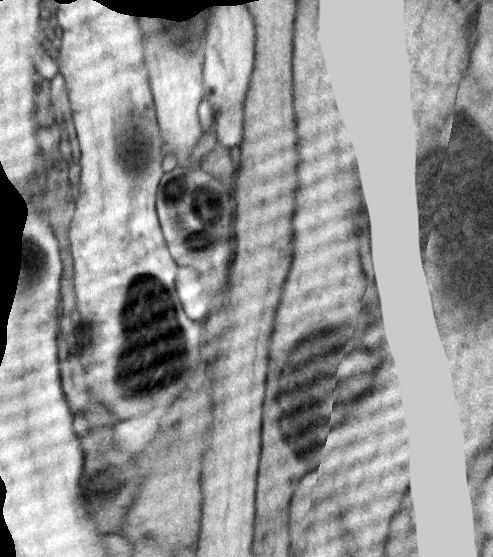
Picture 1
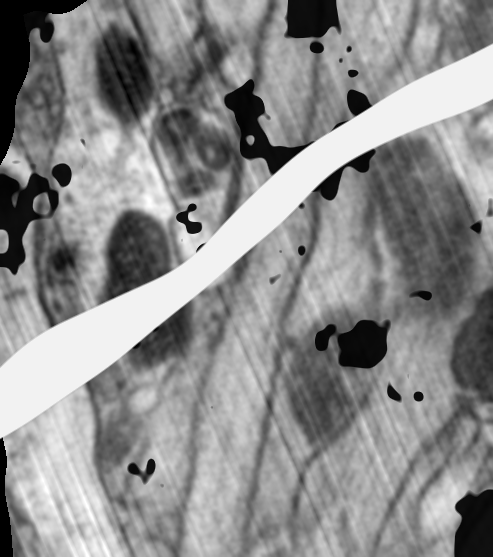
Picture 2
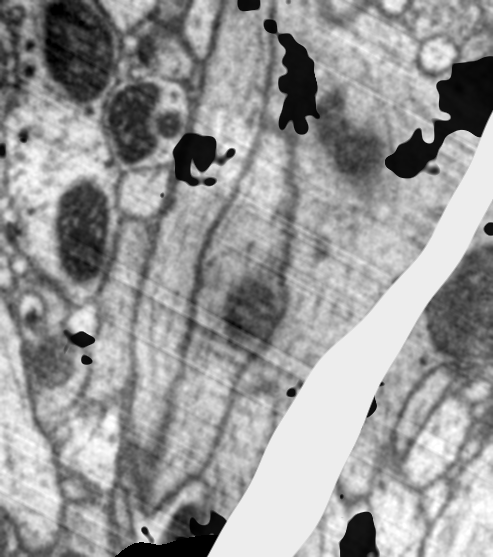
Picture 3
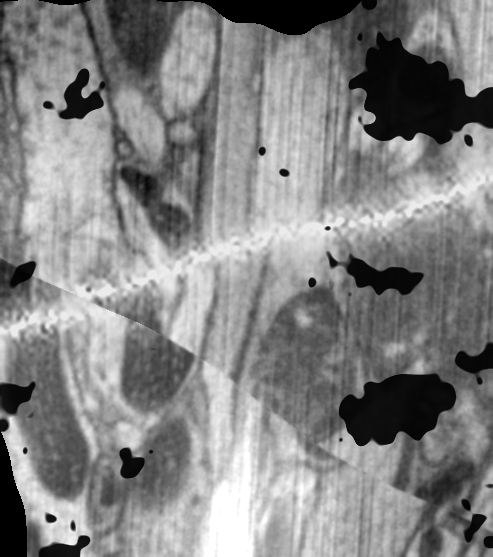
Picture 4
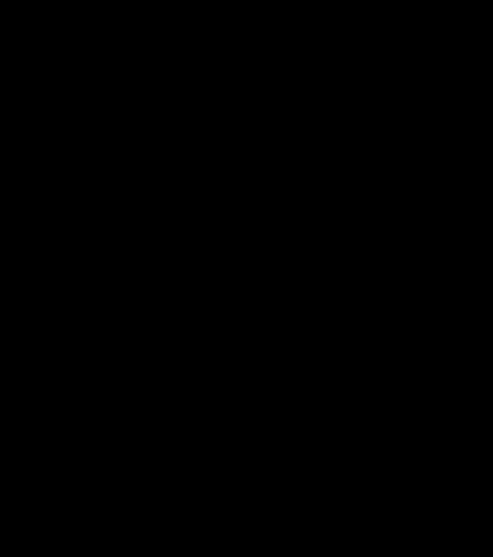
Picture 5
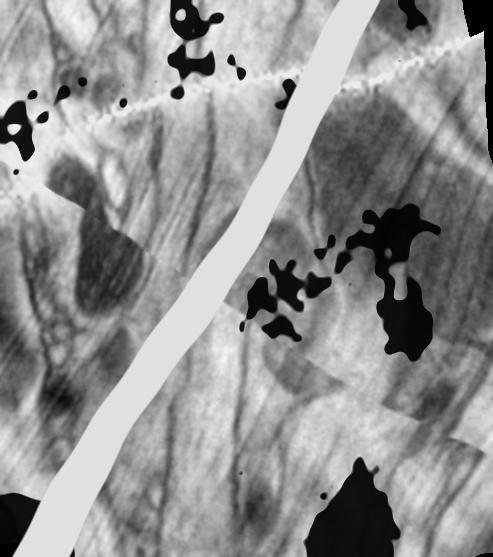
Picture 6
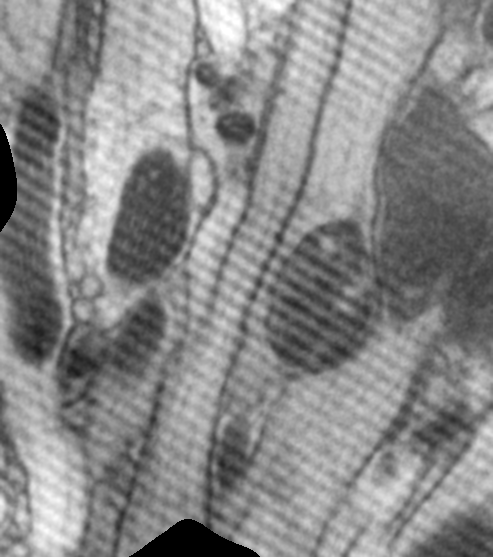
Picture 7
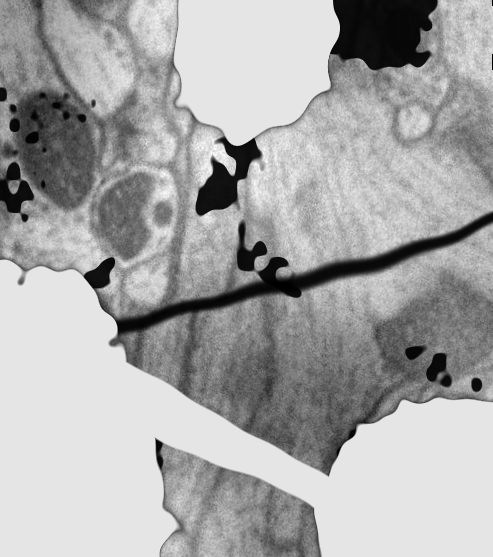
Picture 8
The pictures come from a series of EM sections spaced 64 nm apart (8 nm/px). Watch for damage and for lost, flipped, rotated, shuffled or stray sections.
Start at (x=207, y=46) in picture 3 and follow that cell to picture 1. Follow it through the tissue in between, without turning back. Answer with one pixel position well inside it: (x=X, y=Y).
(x=228, y=130)

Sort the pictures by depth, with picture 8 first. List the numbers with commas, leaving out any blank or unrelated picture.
8, 3, 2, 1, 6, 7, 4

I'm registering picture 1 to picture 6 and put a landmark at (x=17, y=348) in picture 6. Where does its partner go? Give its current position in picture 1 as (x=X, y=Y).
(x=44, y=441)

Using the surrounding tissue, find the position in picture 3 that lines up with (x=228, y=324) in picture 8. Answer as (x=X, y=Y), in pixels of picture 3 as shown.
(x=235, y=264)

